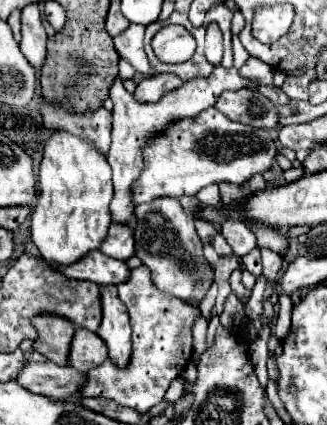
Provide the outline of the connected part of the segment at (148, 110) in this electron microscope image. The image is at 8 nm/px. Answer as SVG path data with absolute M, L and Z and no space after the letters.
M216 66L216 70L206 76L206 78L196 78L186 82L182 88L172 90L170 94L166 94L160 102L156 104L142 104L136 102L132 98L132 94L124 88L122 80L116 76L112 86L110 86L110 100L114 102L114 124L112 124L112 144L108 150L108 162L112 166L114 172L114 198L110 204L110 214L112 214L112 224L126 224L130 228L136 226L136 214L134 208L136 204L134 200L134 192L132 192L132 184L140 178L142 170L144 170L144 162L142 162L142 146L148 134L158 134L158 130L164 130L168 122L174 122L174 118L186 118L186 116L194 116L200 114L206 108L212 108L216 98L224 92L224 90L238 90L238 88L256 88L258 84L244 80L236 68L222 68Z

